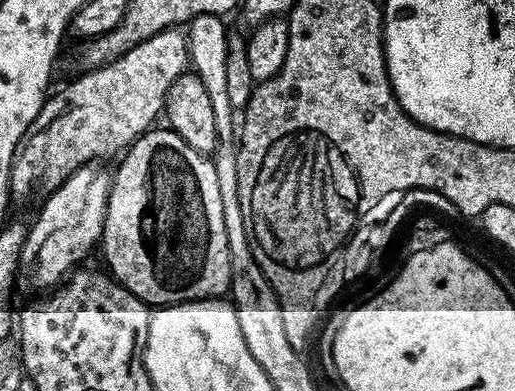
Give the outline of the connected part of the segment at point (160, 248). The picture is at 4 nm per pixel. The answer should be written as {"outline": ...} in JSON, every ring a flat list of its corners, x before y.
{"outline":[[153,127,137,137,112,173,102,238,107,268,125,289,152,307,223,298,229,292,232,276,218,175,205,154,194,151,171,128,163,128]]}

